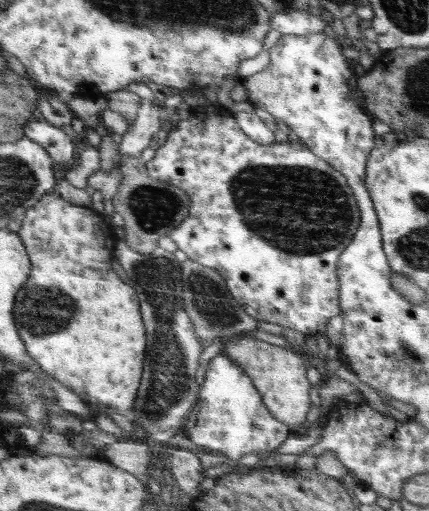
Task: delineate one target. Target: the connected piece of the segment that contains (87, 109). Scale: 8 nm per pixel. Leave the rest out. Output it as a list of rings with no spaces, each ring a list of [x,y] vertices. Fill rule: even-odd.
[[[75,95],[65,102],[68,109],[76,115],[87,129],[94,129],[100,137],[109,134],[102,122],[102,112],[108,107],[106,95],[83,97]]]

